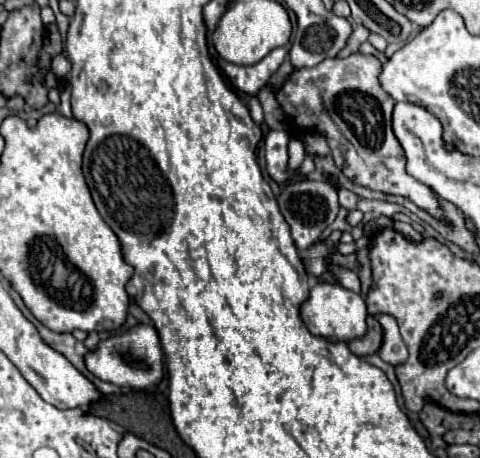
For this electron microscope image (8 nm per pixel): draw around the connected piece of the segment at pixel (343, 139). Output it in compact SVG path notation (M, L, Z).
M353 53L347 59L325 59L315 67L295 69L277 91L279 105L297 127L325 133L337 167L355 183L383 193L409 197L437 219L443 211L435 193L405 171L405 153L391 129L395 101L383 91L377 77L381 63L375 55Z

